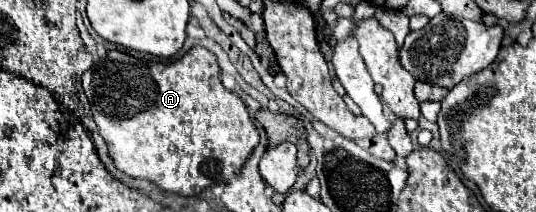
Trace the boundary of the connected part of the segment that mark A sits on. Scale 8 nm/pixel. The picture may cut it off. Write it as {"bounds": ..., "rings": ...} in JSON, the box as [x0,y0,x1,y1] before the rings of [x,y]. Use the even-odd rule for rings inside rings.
{"bounds":[83,46,259,196],"rings":[[[193,46],[173,64],[161,64],[143,54],[125,54],[119,50],[111,50],[105,60],[93,64],[83,74],[83,88],[91,102],[93,120],[107,142],[115,166],[127,176],[143,178],[161,190],[181,196],[195,196],[235,176],[259,144],[259,132],[251,122],[247,106],[221,84],[219,74],[215,54],[201,46]]]}

